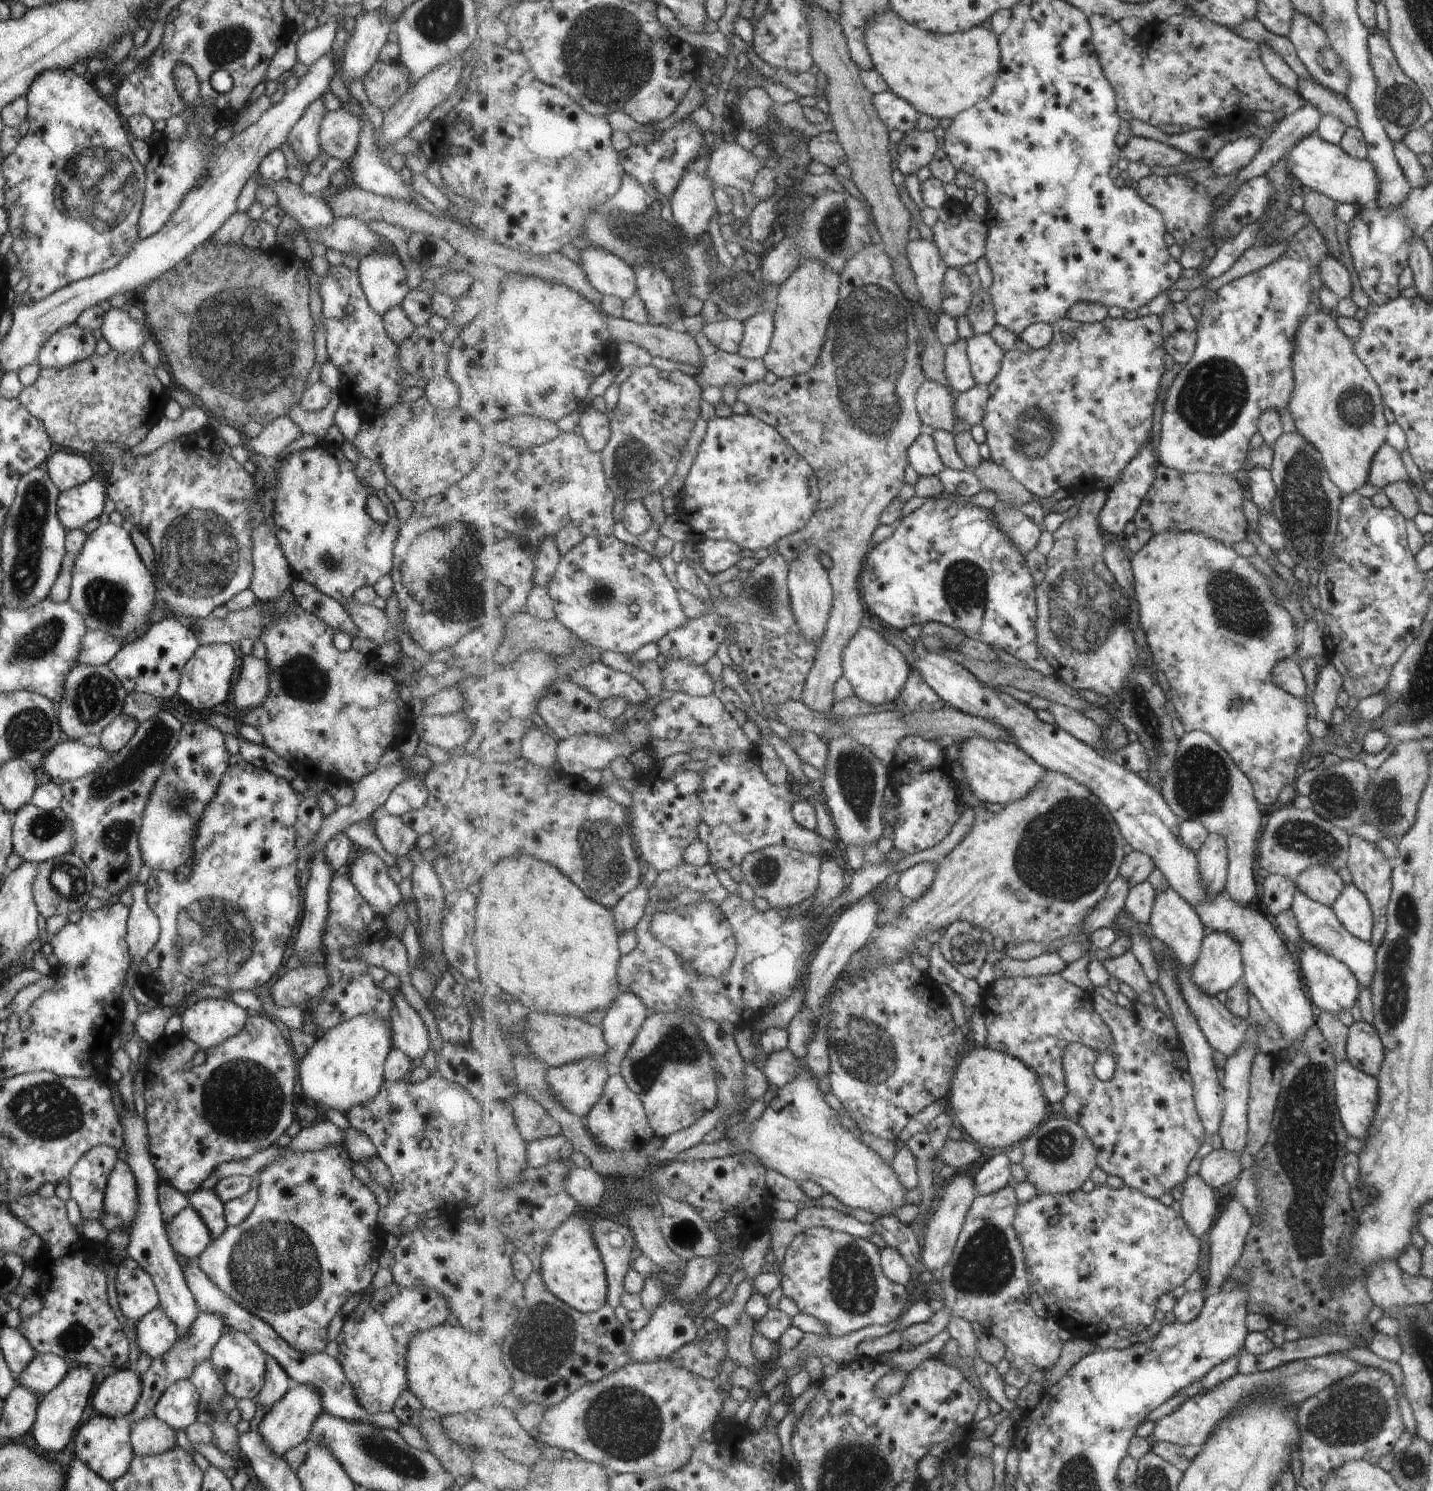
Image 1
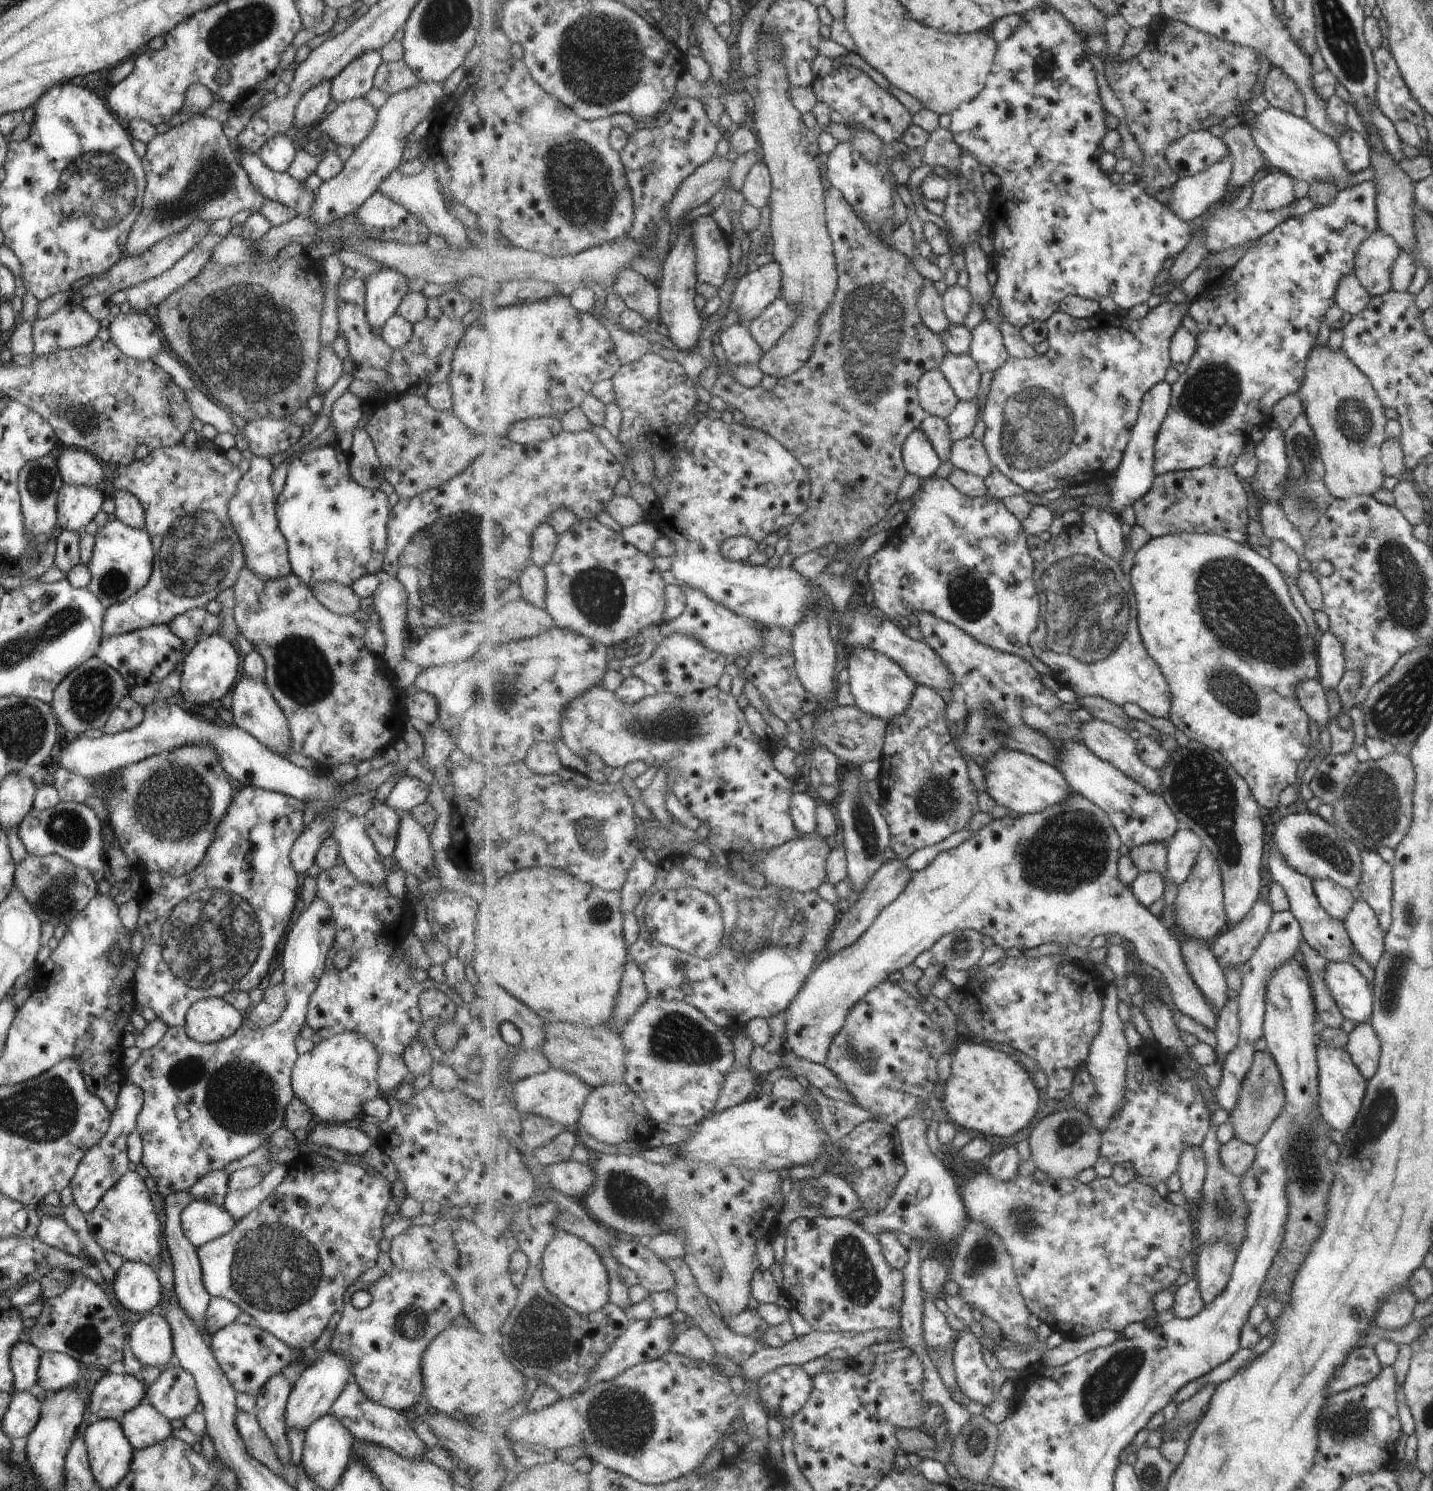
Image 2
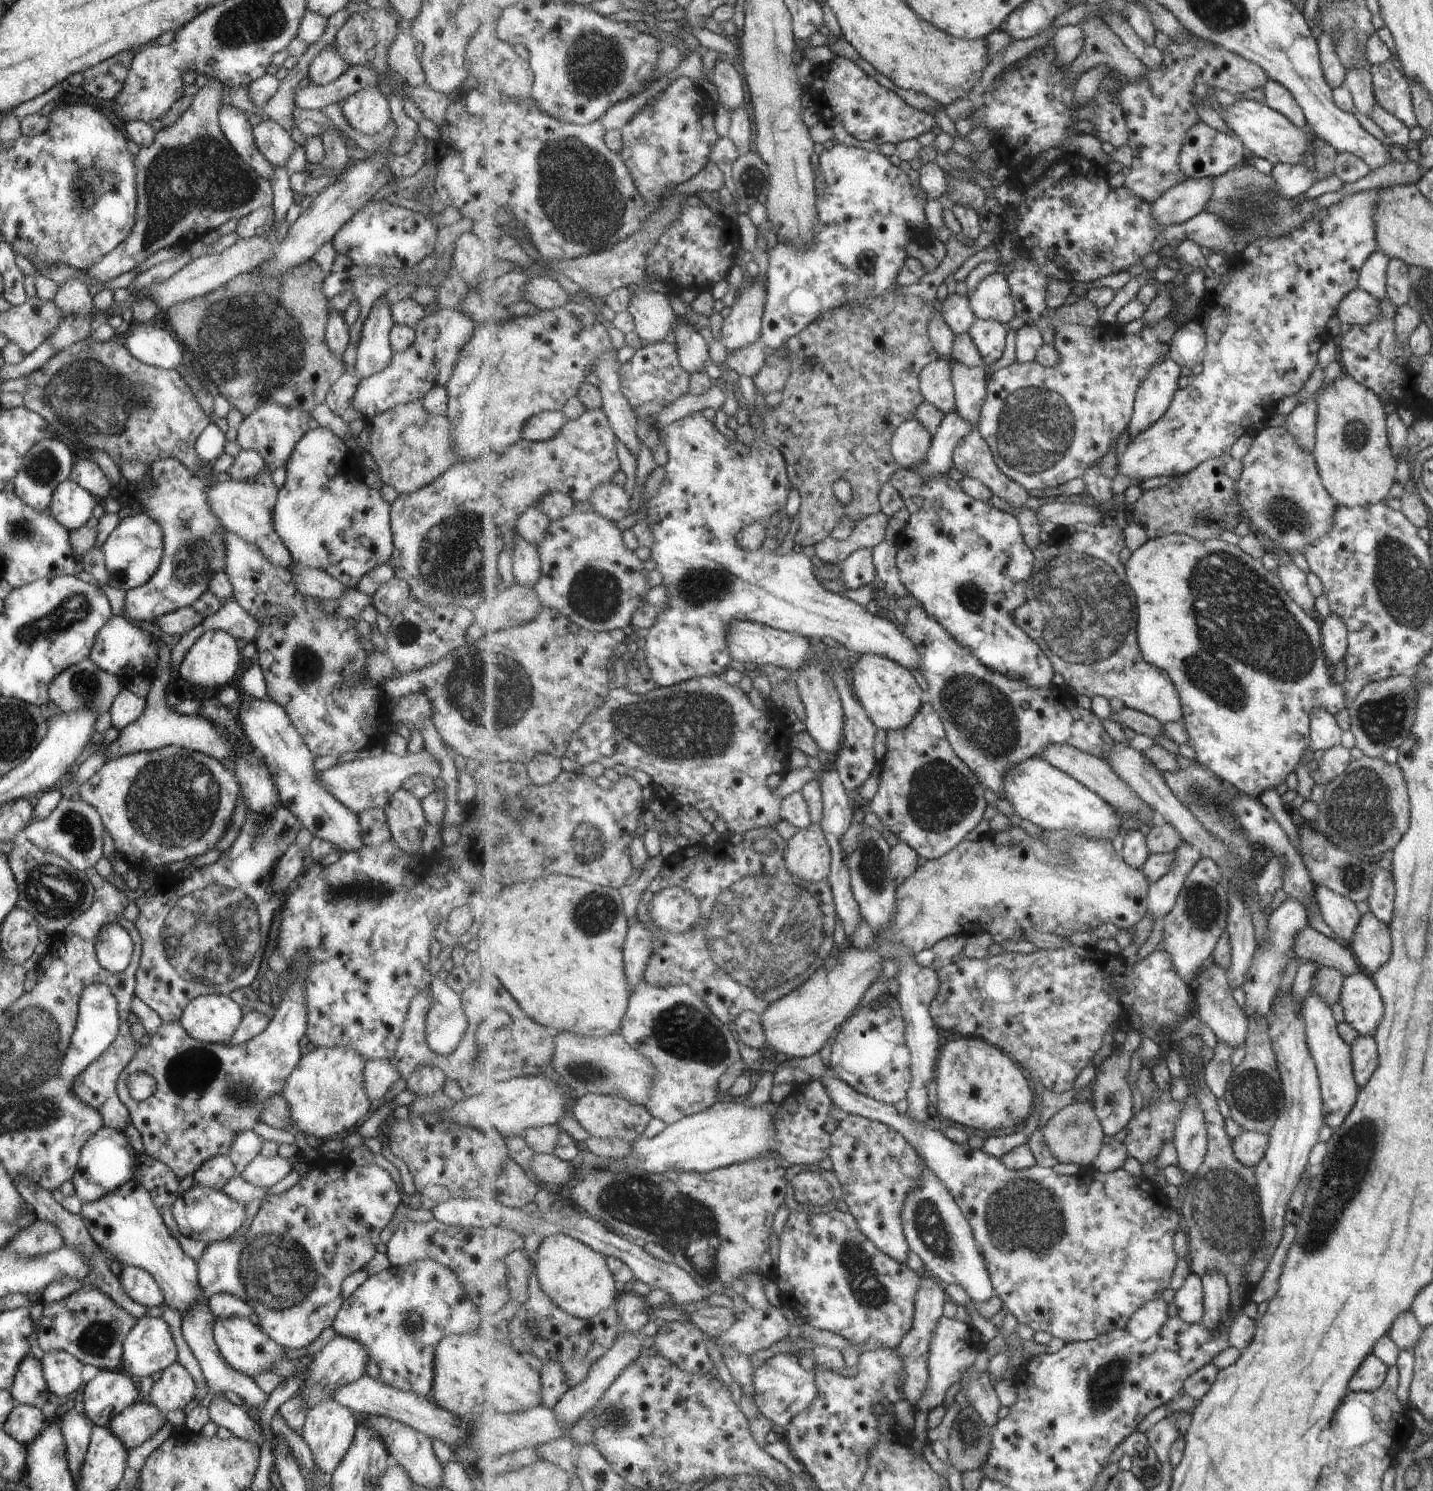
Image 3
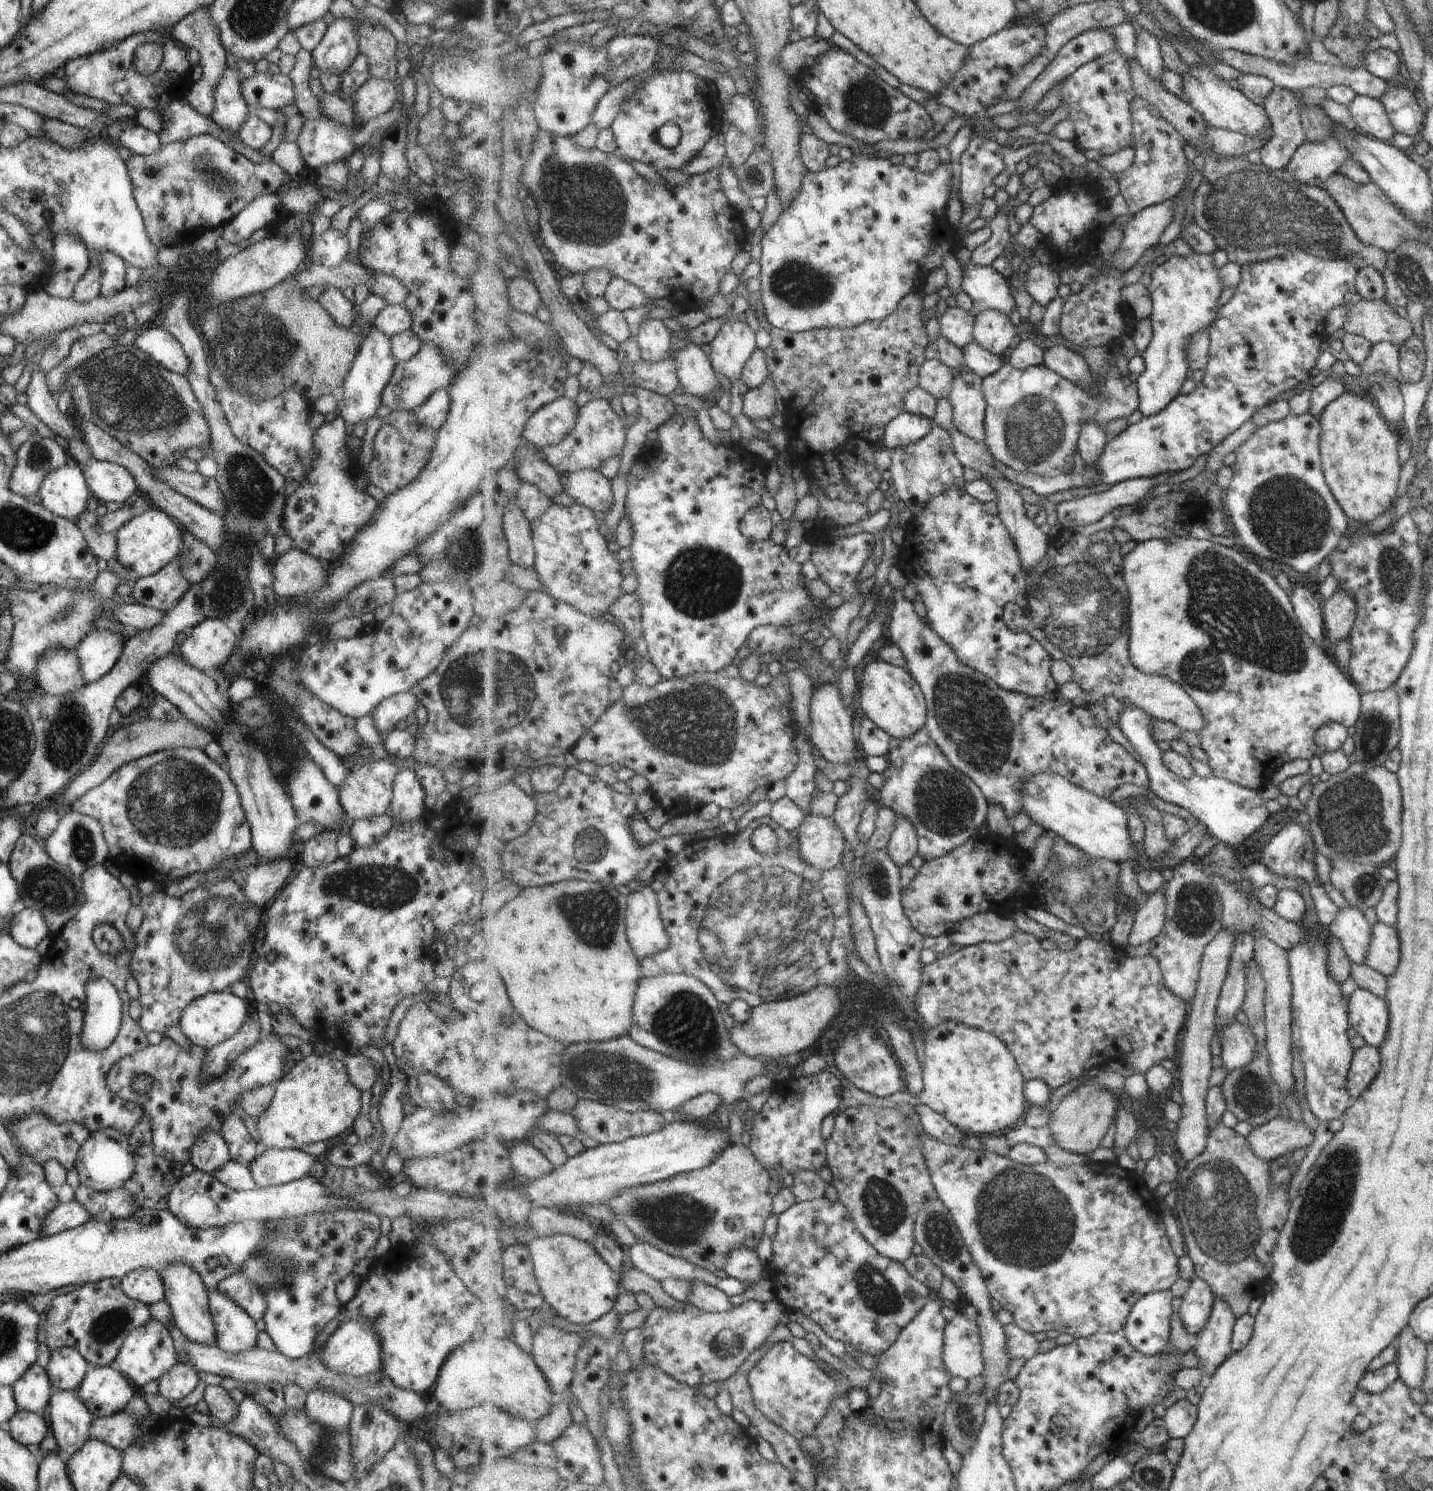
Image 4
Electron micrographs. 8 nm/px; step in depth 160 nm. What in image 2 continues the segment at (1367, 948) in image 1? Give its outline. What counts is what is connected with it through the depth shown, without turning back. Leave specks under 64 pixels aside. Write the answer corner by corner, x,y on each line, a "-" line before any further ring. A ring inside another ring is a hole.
1274,832
1267,840
1269,845
1268,856
1266,857
1266,866
1270,871
1273,878
1273,882
1279,884
1285,891
1288,900
1288,911
1296,918
1298,922
1300,933
1303,942
1308,948
1313,949
1321,958
1333,963
1349,963
1350,957
1354,952
1354,948
1350,943
1349,937
1345,932
1342,922
1337,919
1331,918
1322,908
1319,906
1317,899
1312,891
1311,880
1303,874
1295,872
1292,868
1289,868
1285,862
1283,862
1282,856
1276,851
1274,843

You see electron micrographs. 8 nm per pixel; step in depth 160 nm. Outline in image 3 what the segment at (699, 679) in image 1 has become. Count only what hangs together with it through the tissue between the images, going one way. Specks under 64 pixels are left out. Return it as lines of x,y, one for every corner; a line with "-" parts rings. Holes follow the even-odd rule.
702,411
693,412
684,419
677,420
665,428
659,429
663,432
663,438
665,440
665,449
667,460
664,467
665,479
659,487
659,492
651,498
648,502
647,522
651,527
653,534
655,535
655,546
652,550
652,560
656,563
657,570
663,576
663,585
668,588
670,594
670,605
663,611
656,622
656,625
649,630
646,637
646,663
652,670
652,677
659,687
672,687
682,682
690,681
691,679
701,677
721,677
725,670
731,666
730,648
727,642
728,632
731,626
739,621
755,621
772,626
776,629
781,629
790,633
797,633
807,639
815,637
831,638
838,641
843,647
849,647
856,655
866,655
869,653
875,653
881,656
886,656
899,664
902,664
909,670
920,670
920,652
919,649
913,644
913,641
903,632
900,626
896,626
893,622
889,621
885,617
879,617
877,614
873,615
868,612
864,606
857,604
848,597
839,596
837,593
829,592
824,584
818,579
815,574
814,564
812,560
807,558
803,553
796,553
790,551
783,556
778,556
775,553
766,554
759,551
748,551
741,548
738,543
738,537
740,532
751,526
753,523
767,523
773,518
773,514
781,514
785,504
787,504
787,498
789,498
789,492
791,488
797,488
791,482
788,472
789,465
784,459
783,453
775,448
772,443
765,443
764,441
757,441
751,446
743,444
741,440
729,440
725,438
719,430
715,427
713,422
710,422
703,416

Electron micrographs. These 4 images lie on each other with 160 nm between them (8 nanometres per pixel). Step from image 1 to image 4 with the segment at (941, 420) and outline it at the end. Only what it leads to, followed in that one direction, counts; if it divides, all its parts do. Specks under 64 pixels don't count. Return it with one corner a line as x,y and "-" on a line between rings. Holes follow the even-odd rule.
928,358
920,371
919,384
939,399
947,399
954,387
955,372
943,361

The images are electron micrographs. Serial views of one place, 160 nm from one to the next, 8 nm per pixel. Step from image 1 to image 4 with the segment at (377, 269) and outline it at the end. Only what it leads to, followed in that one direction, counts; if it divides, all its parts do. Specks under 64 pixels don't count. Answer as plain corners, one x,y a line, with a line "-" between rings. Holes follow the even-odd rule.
370,326
370,329
363,335
363,340
358,346
355,358
351,361
349,372
345,375
343,384
342,398
343,407
339,416
344,420
345,430
349,430
357,422
365,421
374,416
375,410
380,406
380,392
383,385
389,380
393,372
396,360
390,351
390,337
384,335
381,330

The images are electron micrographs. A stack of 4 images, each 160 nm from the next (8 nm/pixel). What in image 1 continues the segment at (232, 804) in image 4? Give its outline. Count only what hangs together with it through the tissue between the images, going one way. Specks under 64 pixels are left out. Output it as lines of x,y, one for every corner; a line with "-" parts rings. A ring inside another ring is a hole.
198,720
181,726
177,744
163,761
162,773
152,784
140,820
137,838
143,865
153,871
173,874
178,866
190,866
194,855
195,823
207,801
214,797
220,778
229,766
228,756
223,733
207,721

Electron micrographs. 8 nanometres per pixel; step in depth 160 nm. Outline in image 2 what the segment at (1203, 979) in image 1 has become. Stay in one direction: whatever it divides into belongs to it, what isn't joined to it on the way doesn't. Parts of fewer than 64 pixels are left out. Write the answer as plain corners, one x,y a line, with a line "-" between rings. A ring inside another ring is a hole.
1258,900
1245,920
1228,927
1210,944
1210,949
1226,972
1246,965
1269,930
1274,918
1271,903

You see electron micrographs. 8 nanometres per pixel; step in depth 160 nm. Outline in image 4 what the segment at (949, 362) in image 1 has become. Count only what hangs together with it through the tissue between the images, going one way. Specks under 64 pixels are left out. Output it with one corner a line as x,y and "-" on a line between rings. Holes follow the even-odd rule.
963,370
954,378
949,396
954,408
954,425
976,441
986,440
986,396
983,377
971,370

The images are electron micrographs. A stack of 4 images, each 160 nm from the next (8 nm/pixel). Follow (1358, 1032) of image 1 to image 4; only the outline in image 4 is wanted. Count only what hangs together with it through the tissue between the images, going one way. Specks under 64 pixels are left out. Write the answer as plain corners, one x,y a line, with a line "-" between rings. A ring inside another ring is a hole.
1365,1044
1353,1050
1347,1074
1347,1090
1351,1097
1367,1088
1377,1072
1379,1061
1377,1047

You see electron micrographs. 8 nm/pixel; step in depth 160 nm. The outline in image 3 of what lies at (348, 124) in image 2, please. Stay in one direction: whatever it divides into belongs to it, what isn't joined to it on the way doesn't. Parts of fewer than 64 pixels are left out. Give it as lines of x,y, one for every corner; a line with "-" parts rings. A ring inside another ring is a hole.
377,86
365,87
349,95
341,106
341,114
353,130
369,135
382,130
390,118
387,99

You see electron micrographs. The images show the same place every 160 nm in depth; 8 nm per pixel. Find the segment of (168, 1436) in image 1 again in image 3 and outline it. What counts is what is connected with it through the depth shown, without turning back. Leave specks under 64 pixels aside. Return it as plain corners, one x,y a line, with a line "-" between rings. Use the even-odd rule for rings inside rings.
140,1398
113,1416
107,1428
128,1450
152,1437
163,1423
163,1412

